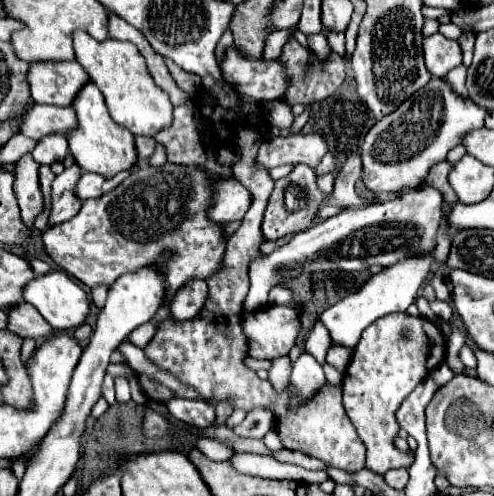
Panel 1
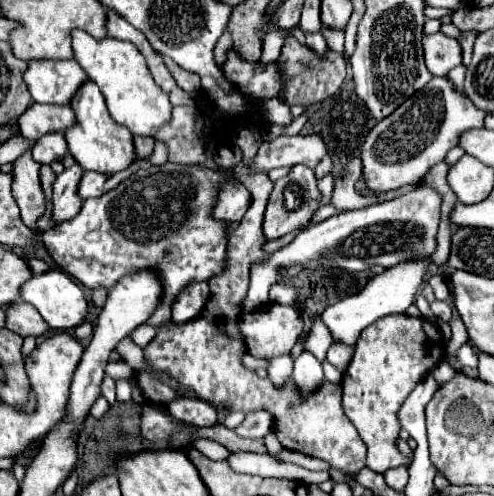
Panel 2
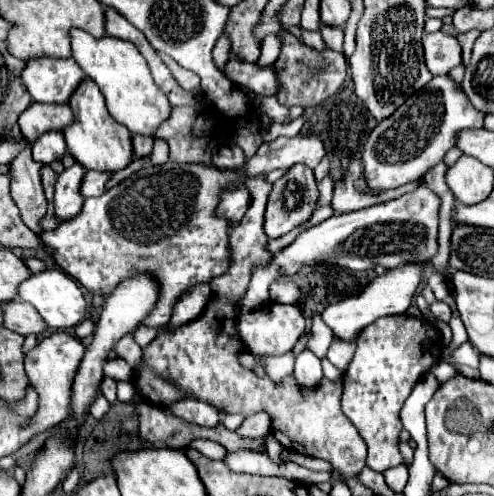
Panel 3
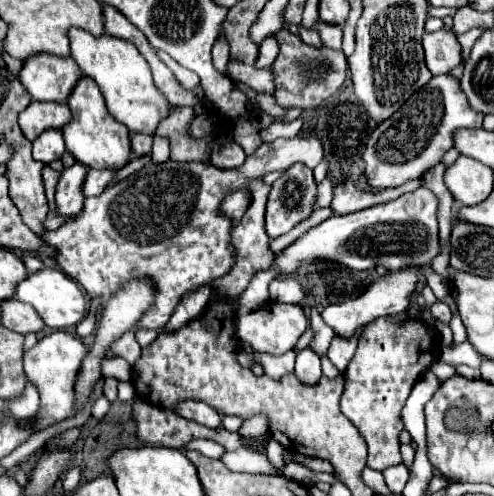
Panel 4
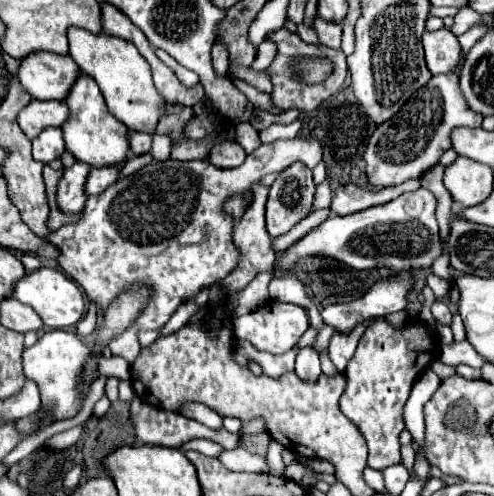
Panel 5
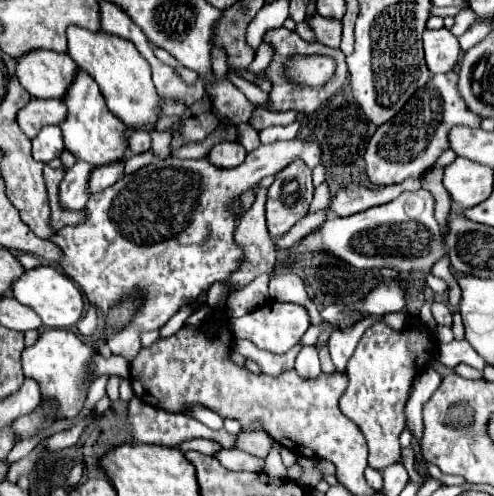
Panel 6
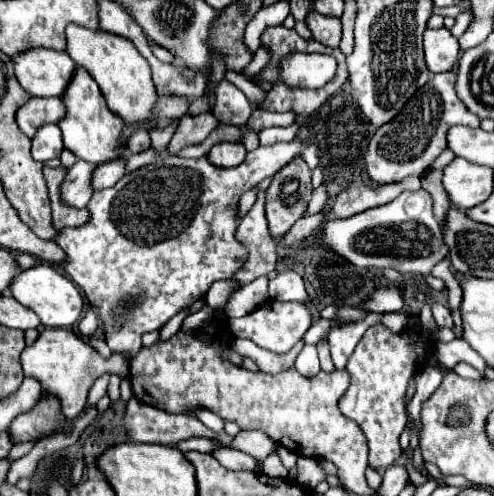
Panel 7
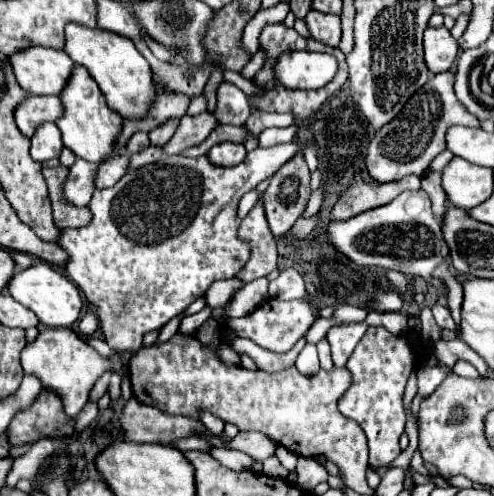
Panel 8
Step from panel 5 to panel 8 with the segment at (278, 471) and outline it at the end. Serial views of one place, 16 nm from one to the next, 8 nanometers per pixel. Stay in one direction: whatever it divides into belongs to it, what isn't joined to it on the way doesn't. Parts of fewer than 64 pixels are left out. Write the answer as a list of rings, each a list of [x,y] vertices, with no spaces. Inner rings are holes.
[[[276,455],[263,461],[263,473],[272,478],[280,479],[285,479],[289,474],[289,472],[281,466],[281,463]]]

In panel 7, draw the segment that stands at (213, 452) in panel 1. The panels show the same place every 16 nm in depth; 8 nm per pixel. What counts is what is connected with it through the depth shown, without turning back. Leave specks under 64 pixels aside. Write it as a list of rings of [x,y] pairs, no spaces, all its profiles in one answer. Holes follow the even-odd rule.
[[[188,438],[188,440],[180,440],[176,444],[176,448],[180,448],[182,452],[188,452],[188,450],[198,450],[198,452],[206,452],[210,454],[214,448],[218,448],[216,444],[212,444],[210,440],[206,438]]]

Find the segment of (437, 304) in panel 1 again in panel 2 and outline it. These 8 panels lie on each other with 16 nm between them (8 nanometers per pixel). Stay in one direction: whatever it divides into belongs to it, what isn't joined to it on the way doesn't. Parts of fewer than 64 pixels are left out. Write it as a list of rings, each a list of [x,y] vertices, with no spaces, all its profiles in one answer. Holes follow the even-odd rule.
[[[436,300],[436,302],[432,302],[432,304],[430,304],[430,308],[432,308],[434,316],[436,316],[438,320],[442,320],[442,322],[448,322],[448,320],[450,320],[450,316],[452,316],[452,308],[450,308],[446,302]]]

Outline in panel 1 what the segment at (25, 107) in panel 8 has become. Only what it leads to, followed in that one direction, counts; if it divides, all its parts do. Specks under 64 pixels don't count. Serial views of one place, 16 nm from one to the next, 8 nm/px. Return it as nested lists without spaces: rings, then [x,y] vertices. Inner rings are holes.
[[[34,104],[28,112],[20,118],[20,132],[32,140],[40,140],[40,136],[60,132],[66,134],[76,126],[76,112],[68,106],[48,106],[48,104]]]

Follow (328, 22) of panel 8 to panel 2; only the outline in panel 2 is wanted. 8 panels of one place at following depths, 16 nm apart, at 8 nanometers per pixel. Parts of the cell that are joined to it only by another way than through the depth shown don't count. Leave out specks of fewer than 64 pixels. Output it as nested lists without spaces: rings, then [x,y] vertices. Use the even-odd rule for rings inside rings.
[[[322,26],[322,36],[324,36],[324,40],[326,40],[326,44],[328,44],[328,48],[330,50],[336,50],[336,52],[342,52],[344,48],[344,32],[342,30],[336,30],[336,28],[328,28],[328,26]]]

